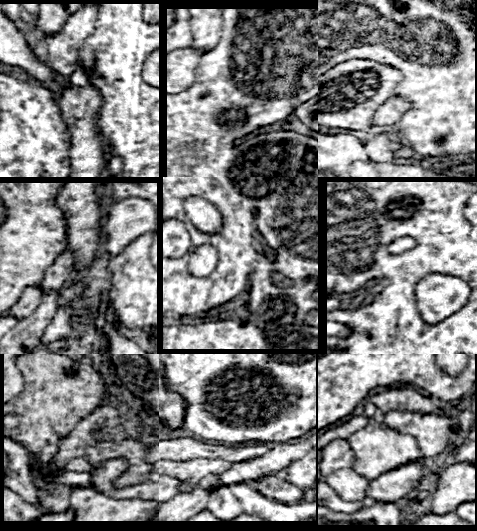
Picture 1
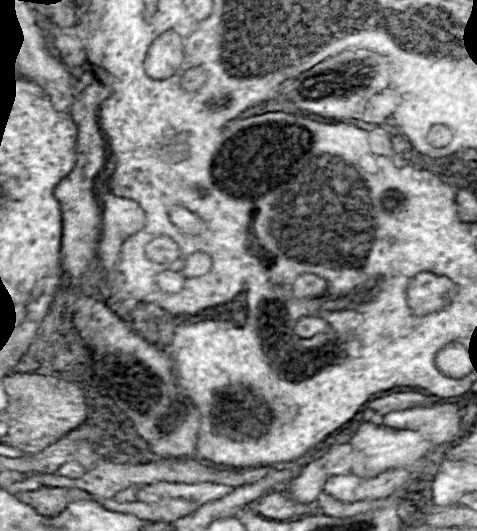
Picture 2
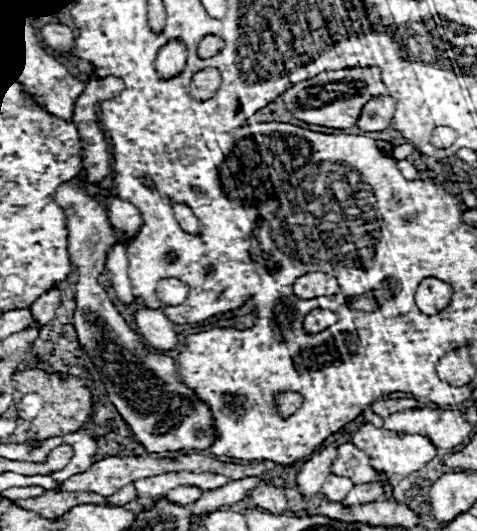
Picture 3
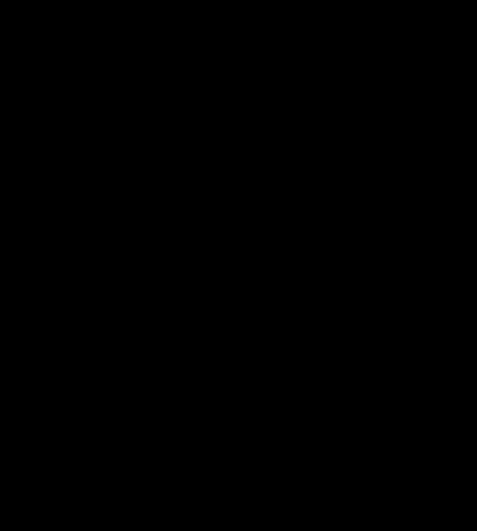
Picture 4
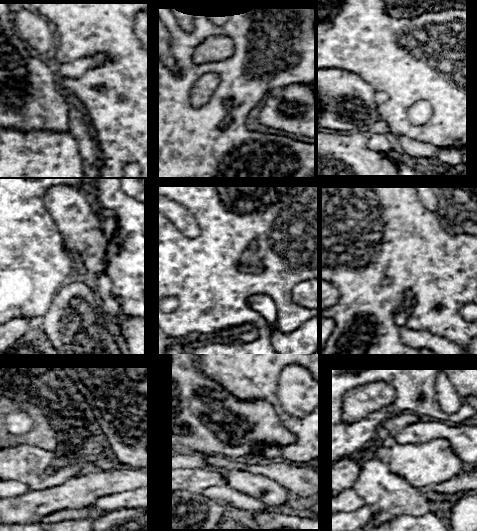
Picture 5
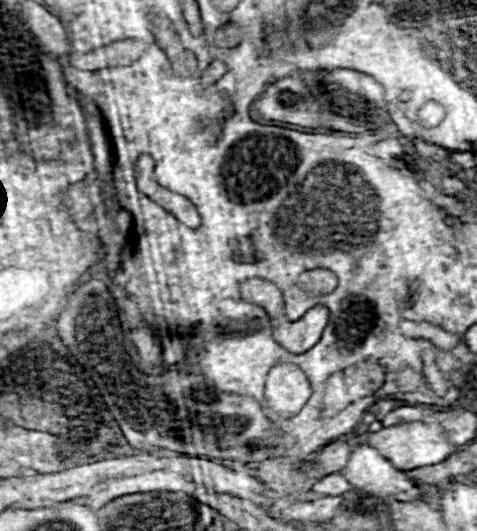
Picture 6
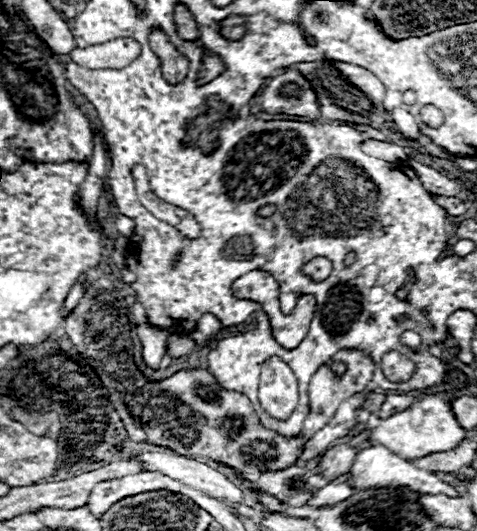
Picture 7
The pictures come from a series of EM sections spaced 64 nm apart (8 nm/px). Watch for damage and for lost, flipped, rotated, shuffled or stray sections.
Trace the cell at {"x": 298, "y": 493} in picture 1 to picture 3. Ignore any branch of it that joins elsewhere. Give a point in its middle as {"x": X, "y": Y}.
{"x": 271, "y": 499}

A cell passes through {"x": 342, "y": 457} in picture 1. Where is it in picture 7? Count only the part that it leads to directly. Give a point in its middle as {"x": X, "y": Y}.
{"x": 376, "y": 469}

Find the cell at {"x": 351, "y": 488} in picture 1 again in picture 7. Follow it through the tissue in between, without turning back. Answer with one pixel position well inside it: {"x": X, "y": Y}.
{"x": 328, "y": 496}

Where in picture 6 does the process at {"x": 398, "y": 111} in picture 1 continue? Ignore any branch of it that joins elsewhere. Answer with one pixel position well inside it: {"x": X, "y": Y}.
{"x": 350, "y": 101}

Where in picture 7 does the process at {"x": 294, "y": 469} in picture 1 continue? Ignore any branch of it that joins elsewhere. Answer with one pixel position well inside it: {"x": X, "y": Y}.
{"x": 338, "y": 461}

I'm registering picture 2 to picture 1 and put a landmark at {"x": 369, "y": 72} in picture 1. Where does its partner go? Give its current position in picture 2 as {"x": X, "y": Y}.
{"x": 367, "y": 59}

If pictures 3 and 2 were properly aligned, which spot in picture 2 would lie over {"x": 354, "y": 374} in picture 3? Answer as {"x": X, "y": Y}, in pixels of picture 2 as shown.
{"x": 347, "y": 376}

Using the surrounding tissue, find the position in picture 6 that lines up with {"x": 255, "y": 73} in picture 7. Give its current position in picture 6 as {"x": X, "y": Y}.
{"x": 253, "y": 78}

